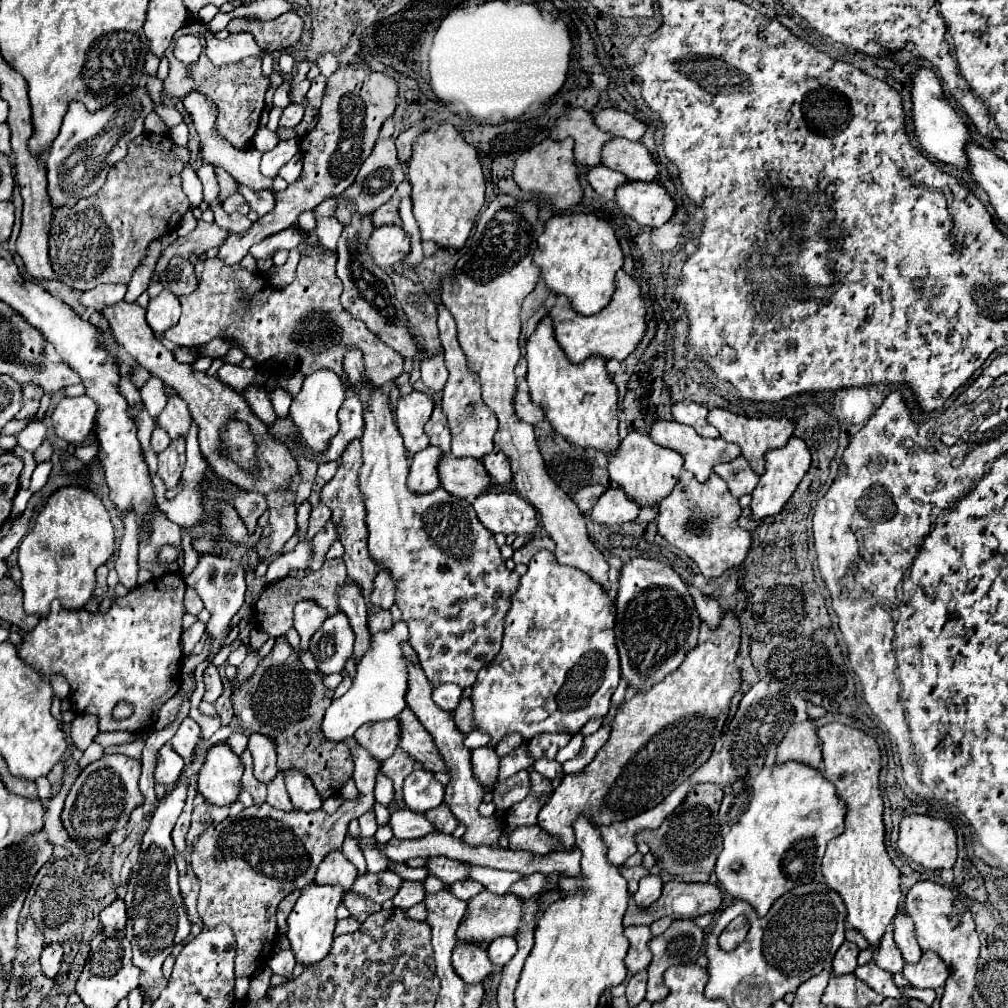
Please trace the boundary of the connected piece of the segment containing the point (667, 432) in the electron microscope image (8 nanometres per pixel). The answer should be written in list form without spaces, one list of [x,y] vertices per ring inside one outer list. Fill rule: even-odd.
[[[655,421],[649,437],[659,445],[677,451],[685,461],[685,469],[691,471],[701,483],[709,479],[715,463],[731,461],[741,455],[735,443],[727,443],[721,437],[705,439],[697,435],[693,427],[679,425],[677,421]]]

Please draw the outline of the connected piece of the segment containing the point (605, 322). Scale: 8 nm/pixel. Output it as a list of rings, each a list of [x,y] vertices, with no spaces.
[[[617,271],[615,295],[611,297],[611,303],[603,311],[599,311],[591,317],[583,317],[583,315],[575,313],[567,303],[569,301],[565,297],[557,299],[557,305],[547,309],[545,317],[549,317],[553,321],[555,339],[561,345],[561,349],[565,351],[565,355],[571,359],[571,363],[575,363],[575,365],[583,363],[591,355],[623,361],[637,347],[637,343],[641,341],[641,337],[645,333],[645,305],[641,301],[635,279],[629,277],[625,271]]]

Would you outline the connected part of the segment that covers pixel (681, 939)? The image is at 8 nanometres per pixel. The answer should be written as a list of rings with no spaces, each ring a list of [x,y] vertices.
[[[673,921],[665,933],[653,937],[649,943],[653,959],[647,967],[647,999],[651,1003],[667,997],[669,989],[663,985],[663,973],[671,965],[691,963],[703,949],[703,929],[691,921]]]

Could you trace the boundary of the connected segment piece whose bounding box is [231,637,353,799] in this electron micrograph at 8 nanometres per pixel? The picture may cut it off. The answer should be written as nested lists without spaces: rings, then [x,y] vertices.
[[[285,637],[275,639],[273,651],[261,659],[251,679],[239,683],[231,695],[239,727],[249,735],[263,733],[271,737],[277,743],[277,767],[281,771],[291,767],[303,771],[323,799],[337,795],[345,779],[353,773],[353,759],[347,745],[329,743],[321,733],[321,719],[331,705],[331,697],[333,691],[323,685],[321,673],[307,671]]]

